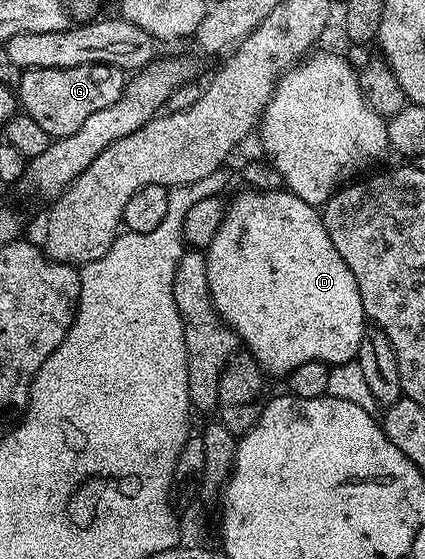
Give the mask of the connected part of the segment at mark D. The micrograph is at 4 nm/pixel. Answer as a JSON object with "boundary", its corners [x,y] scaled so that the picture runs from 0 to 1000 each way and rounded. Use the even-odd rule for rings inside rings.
{"boundary":[[[586,336],[576,343],[536,363],[525,394],[480,449],[487,508],[511,567],[558,596],[574,624],[633,673],[675,673],[704,651],[725,648],[833,646],[864,589],[854,537],[826,479],[807,472],[807,458],[798,458],[788,436],[779,436],[779,422],[769,422],[753,374],[668,336]]]}

